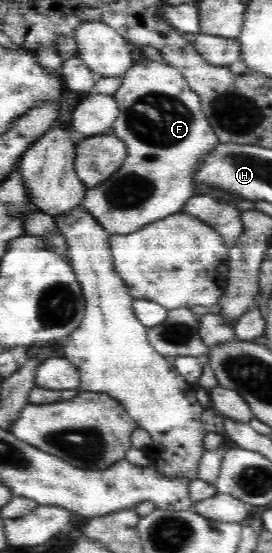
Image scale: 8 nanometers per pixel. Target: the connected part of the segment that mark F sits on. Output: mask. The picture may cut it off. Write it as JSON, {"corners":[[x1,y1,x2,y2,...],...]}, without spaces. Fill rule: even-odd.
{"corners":[[137,54,130,64,129,72,125,72,121,79,121,88,114,94,120,111,112,129,125,142,128,154,121,168,107,180,103,180,100,186,86,191,82,203,88,213,111,235,128,235,146,224,179,213,196,196,193,185,195,173,198,172,198,161,220,144,217,134,201,110,199,95,189,87,187,79,178,68]]}

